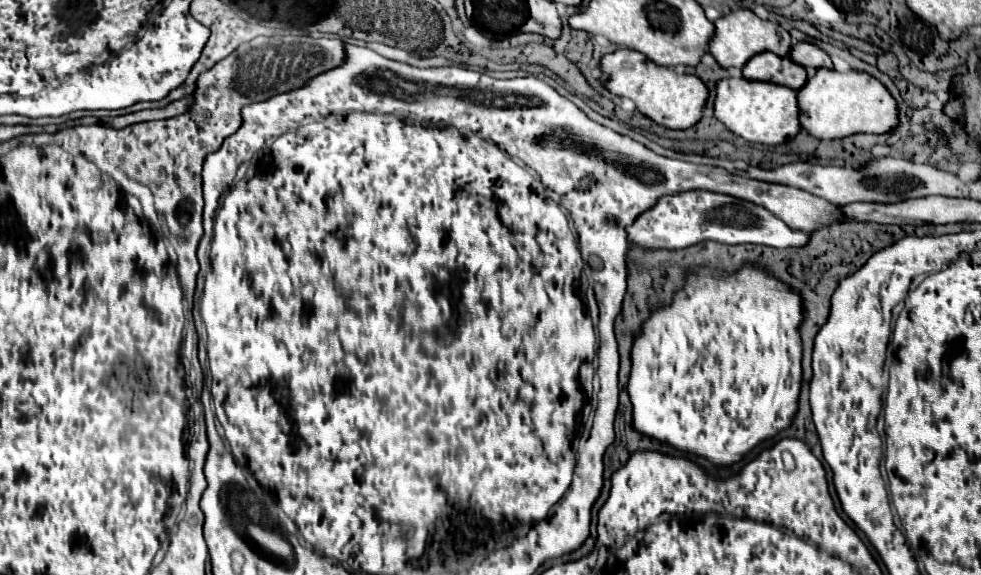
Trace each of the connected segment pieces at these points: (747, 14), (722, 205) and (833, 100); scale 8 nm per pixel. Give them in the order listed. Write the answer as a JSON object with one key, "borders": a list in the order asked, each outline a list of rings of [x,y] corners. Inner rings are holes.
{"borders":[[[[737,9],[731,11],[729,15],[721,17],[715,21],[715,35],[709,41],[709,53],[717,59],[717,63],[725,69],[729,67],[743,67],[753,55],[771,51],[779,57],[787,57],[791,53],[791,35],[785,31],[781,25],[759,19],[753,11],[749,9]]],[[[701,189],[685,191],[681,195],[661,197],[655,203],[655,207],[641,213],[627,227],[627,233],[631,243],[637,243],[639,247],[645,247],[645,249],[657,249],[657,247],[683,249],[707,239],[727,243],[727,245],[757,243],[757,245],[767,245],[777,249],[787,249],[787,247],[797,249],[797,247],[805,247],[811,239],[811,233],[795,231],[787,227],[781,219],[777,219],[765,207],[759,207],[755,203],[749,203],[731,195],[721,195],[713,191],[701,191]]],[[[819,69],[809,83],[797,91],[801,107],[801,125],[817,139],[843,139],[857,133],[889,133],[899,125],[897,101],[891,93],[869,73],[851,71],[839,73],[833,69]],[[857,127],[883,127],[883,129],[857,129]]]]}

